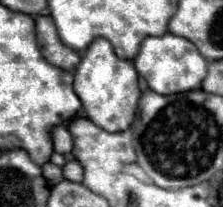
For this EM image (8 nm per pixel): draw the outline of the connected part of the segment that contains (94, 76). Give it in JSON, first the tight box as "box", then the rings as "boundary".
{"box":[74,39,140,131],"boundary":[[[94,39],[82,55],[82,61],[74,73],[74,91],[82,101],[86,117],[104,131],[124,131],[136,117],[140,99],[138,73],[130,61],[116,57],[112,45],[106,39]]]}

